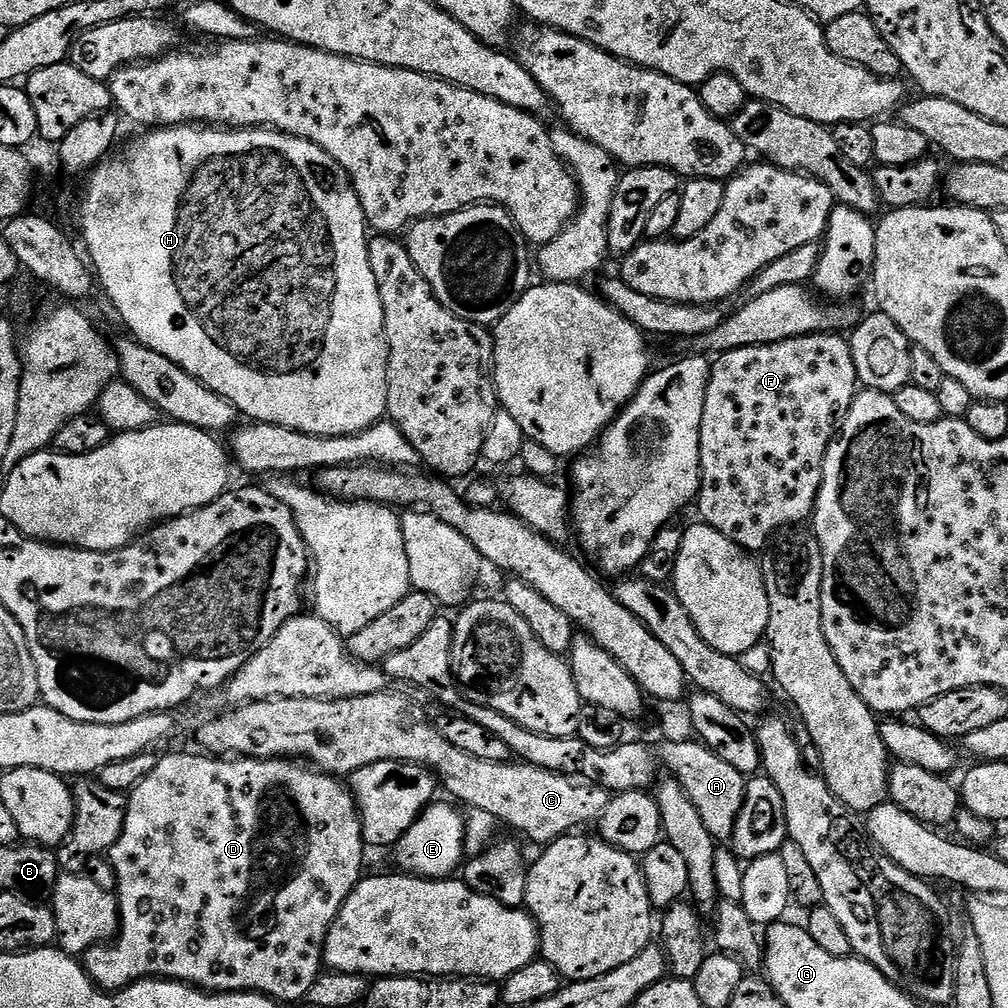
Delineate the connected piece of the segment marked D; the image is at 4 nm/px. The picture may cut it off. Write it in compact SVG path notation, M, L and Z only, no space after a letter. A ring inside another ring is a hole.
M199 751L196 752L172 752L169 756L164 757L161 755L156 761L154 770L150 770L150 774L146 774L146 778L142 778L142 782L138 782L138 786L133 788L127 797L126 811L124 813L124 829L118 838L118 842L114 842L110 853L112 868L116 871L117 886L115 885L114 891L120 905L120 930L111 942L95 944L92 948L87 948L84 951L82 963L86 974L103 992L110 993L121 992L122 989L129 988L130 985L136 984L145 978L163 978L165 980L178 980L181 984L190 984L192 987L205 992L259 992L281 1002L287 1002L287 1000L303 1001L308 995L310 986L314 986L314 982L321 976L322 969L325 967L324 943L328 937L328 931L332 929L332 923L336 920L337 914L340 913L340 908L346 902L346 898L355 890L356 885L362 879L362 873L360 871L364 868L364 851L366 851L366 845L364 842L364 831L360 825L360 810L356 806L356 799L352 797L352 789L348 787L343 779L337 778L327 772L319 771L315 767L309 766L307 763L301 762L296 758L281 758L278 760L217 758L207 754L201 754Z

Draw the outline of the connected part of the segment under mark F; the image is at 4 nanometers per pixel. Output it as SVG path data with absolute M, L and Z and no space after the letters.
M817 334L809 336L792 337L776 344L756 345L744 349L732 349L717 355L711 361L712 373L704 399L702 410L702 426L700 427L700 504L699 519L709 524L714 530L726 534L745 550L763 549L770 537L777 530L785 526L800 526L811 521L812 512L816 508L816 495L822 482L824 473L824 459L826 450L830 446L833 436L838 431L838 421L852 405L858 391L858 381L854 370L854 354L852 345L840 334Z

